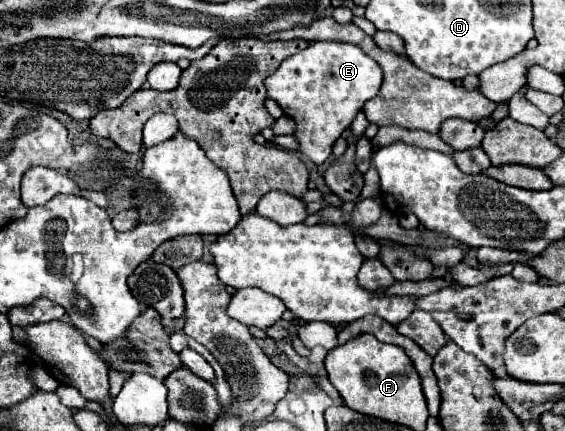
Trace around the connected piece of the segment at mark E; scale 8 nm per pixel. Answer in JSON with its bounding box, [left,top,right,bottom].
[264,42,382,164]

